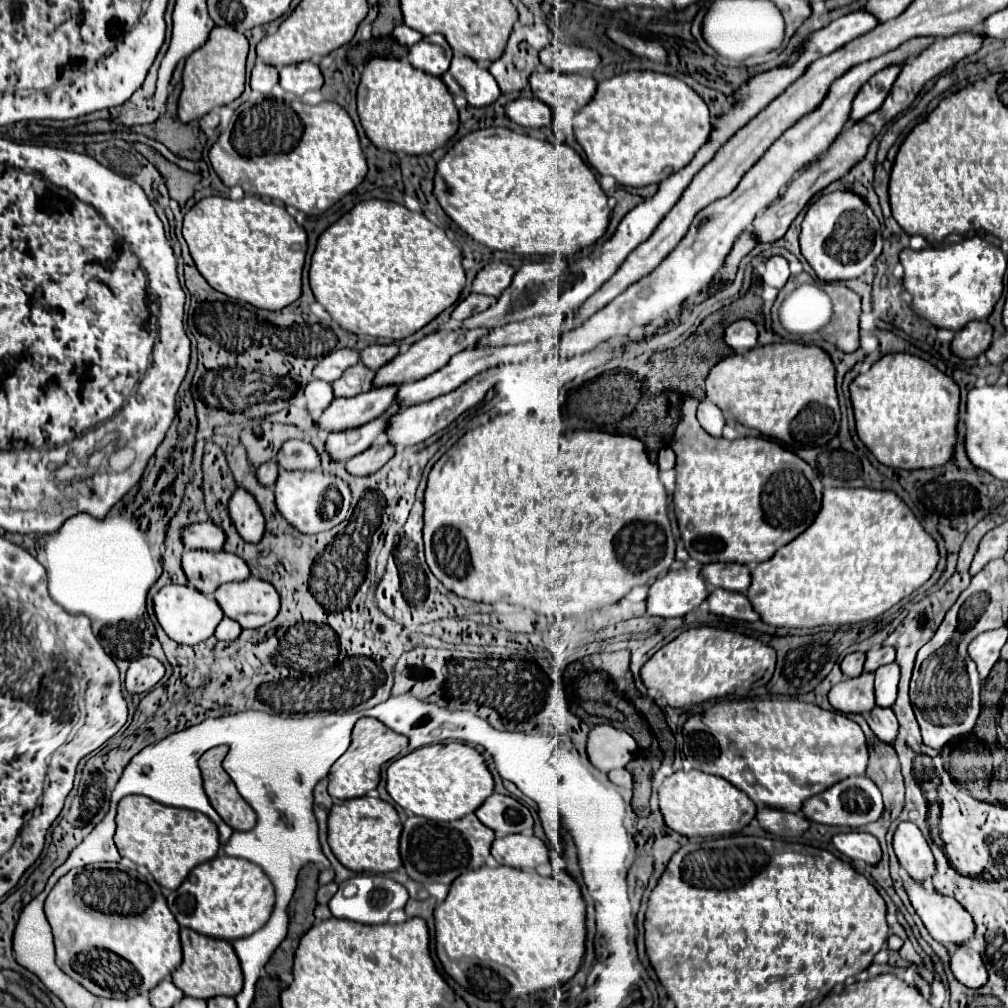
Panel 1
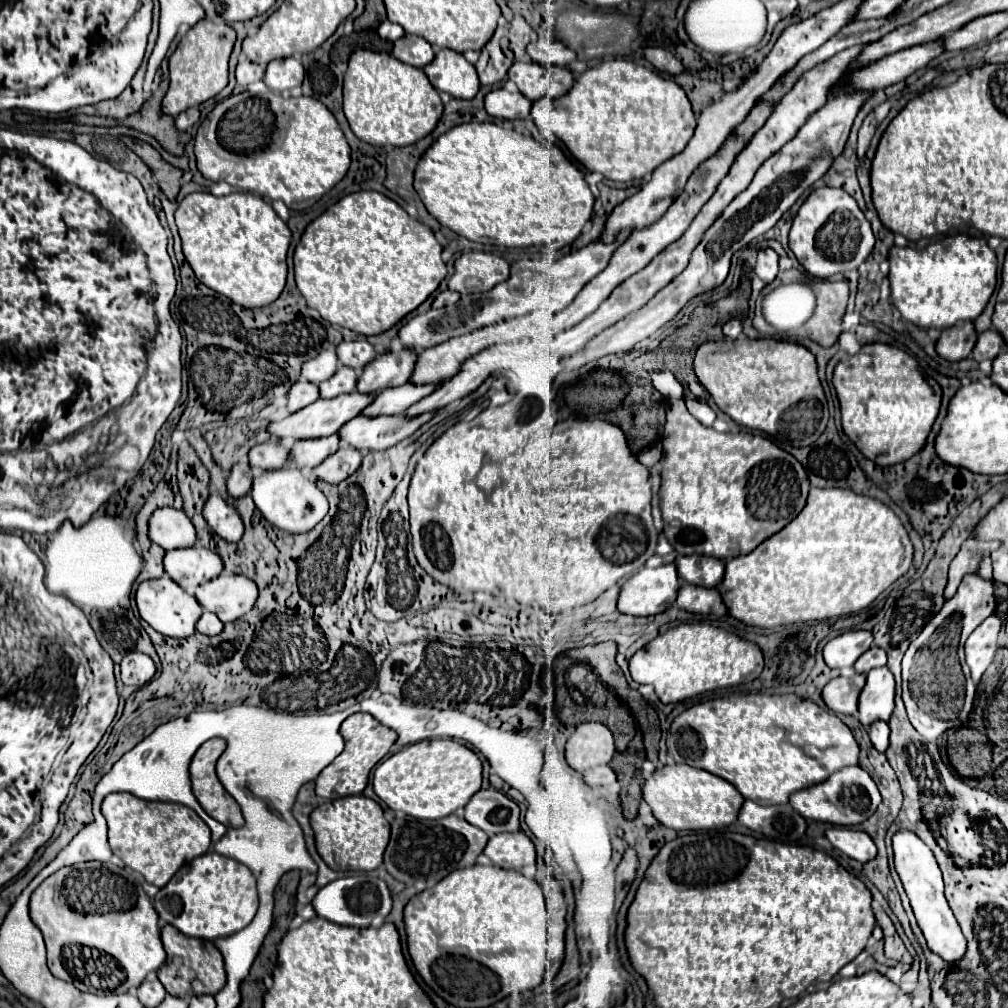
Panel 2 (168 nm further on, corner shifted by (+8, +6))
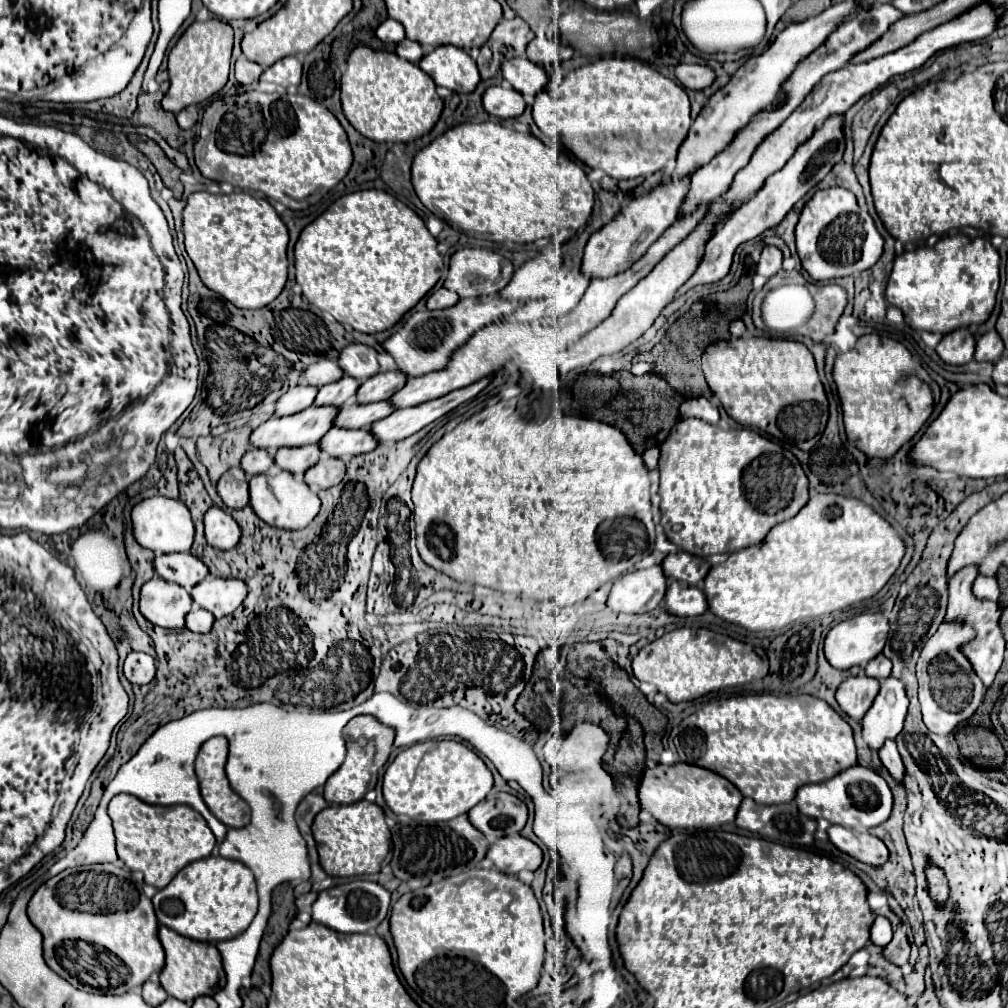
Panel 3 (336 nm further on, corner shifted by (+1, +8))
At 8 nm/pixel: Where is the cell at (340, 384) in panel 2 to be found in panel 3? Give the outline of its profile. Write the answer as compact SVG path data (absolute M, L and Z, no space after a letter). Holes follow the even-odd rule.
M342 376L338 382L322 386L318 390L318 396L314 400L314 406L342 406L344 402L348 402L350 398L354 398L356 390L358 390L358 382L354 378Z

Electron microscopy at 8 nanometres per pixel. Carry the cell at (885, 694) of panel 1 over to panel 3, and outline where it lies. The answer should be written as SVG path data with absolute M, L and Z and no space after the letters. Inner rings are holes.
M888 678L882 682L876 702L862 720L862 734L870 750L880 750L886 740L894 740L904 724L908 698L902 682Z

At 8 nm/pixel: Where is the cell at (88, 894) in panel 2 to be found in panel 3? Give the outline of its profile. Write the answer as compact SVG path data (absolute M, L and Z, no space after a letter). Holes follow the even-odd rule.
M114 864L68 868L34 892L28 918L44 938L46 964L78 990L124 994L164 968L152 902L132 880L128 868Z

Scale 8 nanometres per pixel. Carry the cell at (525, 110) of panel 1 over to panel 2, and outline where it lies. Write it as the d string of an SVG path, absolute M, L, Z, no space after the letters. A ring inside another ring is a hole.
M505 88L493 90L485 96L485 110L495 118L507 120L525 120L531 114L533 102L521 92L507 92Z

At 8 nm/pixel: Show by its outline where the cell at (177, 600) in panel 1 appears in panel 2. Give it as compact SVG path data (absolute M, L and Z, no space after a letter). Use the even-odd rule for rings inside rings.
M161 576L157 580L145 580L137 588L137 608L141 618L155 628L157 632L171 636L171 638L187 638L195 634L195 624L203 614L201 604L195 600L195 596L187 594L181 586L177 586L169 576Z

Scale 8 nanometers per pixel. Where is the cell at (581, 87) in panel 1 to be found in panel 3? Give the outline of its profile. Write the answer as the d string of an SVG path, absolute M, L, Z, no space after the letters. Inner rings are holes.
M512 58L504 60L500 66L504 80L512 84L516 92L520 92L526 100L532 100L540 90L546 88L548 74L544 68L536 66L528 58Z

